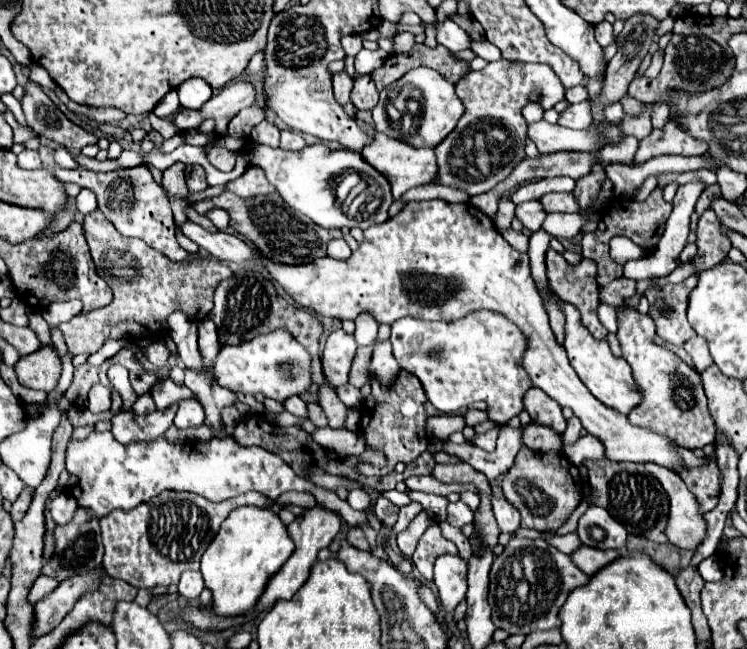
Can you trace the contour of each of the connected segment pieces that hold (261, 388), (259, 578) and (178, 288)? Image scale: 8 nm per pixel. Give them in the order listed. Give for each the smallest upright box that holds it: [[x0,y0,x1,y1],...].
[[217,330,311,404],[201,508,295,616],[59,210,233,356]]

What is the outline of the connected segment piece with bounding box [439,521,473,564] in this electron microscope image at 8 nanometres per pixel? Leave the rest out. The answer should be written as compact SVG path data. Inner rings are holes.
M447 521L440 522L439 526L443 537L455 543L459 555L469 564L473 553L469 539L461 532L461 529L452 527Z

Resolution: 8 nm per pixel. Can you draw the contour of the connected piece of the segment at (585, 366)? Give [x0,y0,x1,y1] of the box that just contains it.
[563,304,641,414]

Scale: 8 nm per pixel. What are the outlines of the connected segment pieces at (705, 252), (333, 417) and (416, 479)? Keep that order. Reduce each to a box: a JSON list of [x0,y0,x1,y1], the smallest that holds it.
[[693,208,731,270],[319,386,347,428],[405,476,478,496]]

